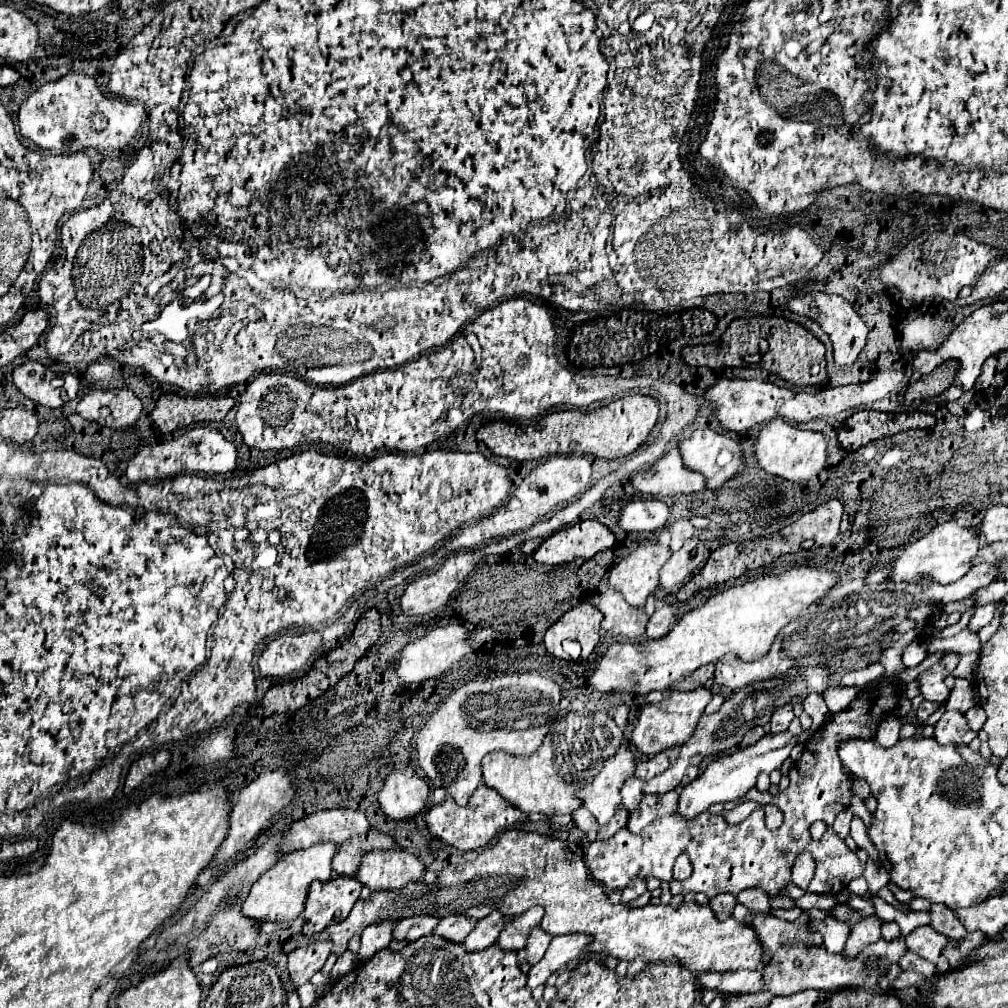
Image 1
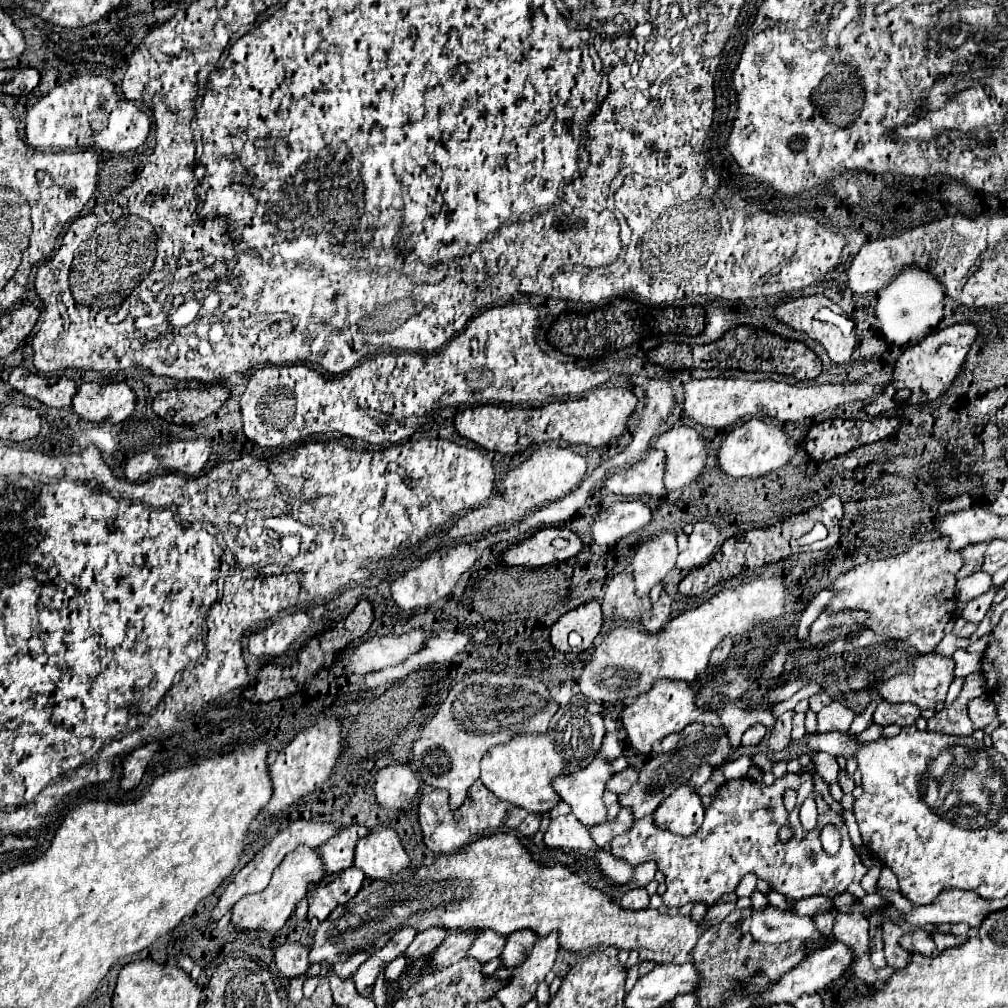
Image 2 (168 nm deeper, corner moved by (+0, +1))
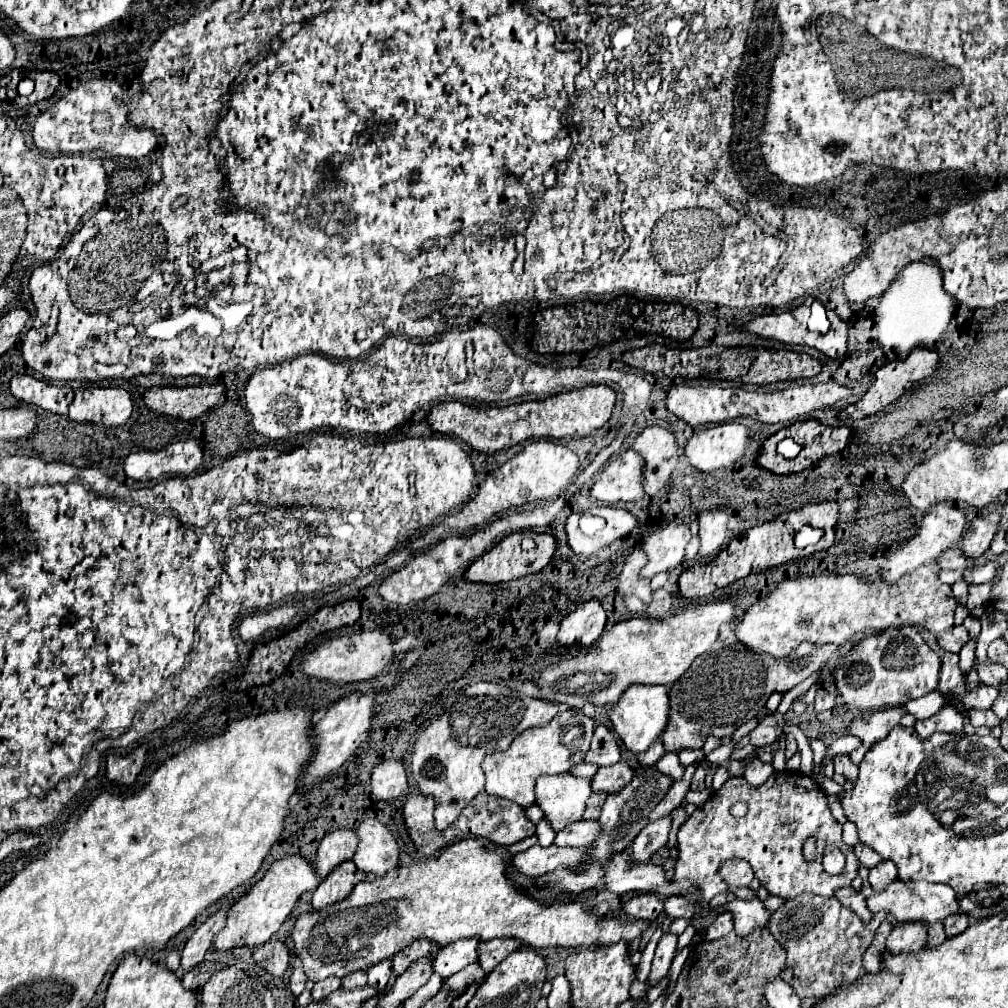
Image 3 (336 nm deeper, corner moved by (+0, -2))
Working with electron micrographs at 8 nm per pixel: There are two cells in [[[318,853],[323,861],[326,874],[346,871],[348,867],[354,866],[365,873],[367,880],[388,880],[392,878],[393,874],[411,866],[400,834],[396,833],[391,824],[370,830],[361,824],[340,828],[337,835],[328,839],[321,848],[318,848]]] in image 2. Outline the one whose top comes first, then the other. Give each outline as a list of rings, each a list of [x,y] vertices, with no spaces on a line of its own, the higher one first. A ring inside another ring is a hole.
[[[352,824],[337,832],[337,835],[328,839],[318,853],[323,861],[326,874],[346,871],[354,866],[354,851],[358,839],[365,838],[369,829],[361,824]]]
[[[391,824],[370,829],[365,838],[357,840],[354,867],[361,869],[367,880],[388,880],[410,866],[400,834]]]

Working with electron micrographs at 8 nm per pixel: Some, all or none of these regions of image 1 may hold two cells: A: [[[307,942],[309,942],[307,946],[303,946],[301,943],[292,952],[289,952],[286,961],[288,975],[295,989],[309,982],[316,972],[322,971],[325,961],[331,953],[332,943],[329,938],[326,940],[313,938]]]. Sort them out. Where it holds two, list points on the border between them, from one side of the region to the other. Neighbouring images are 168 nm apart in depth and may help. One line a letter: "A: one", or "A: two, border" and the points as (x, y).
A: one

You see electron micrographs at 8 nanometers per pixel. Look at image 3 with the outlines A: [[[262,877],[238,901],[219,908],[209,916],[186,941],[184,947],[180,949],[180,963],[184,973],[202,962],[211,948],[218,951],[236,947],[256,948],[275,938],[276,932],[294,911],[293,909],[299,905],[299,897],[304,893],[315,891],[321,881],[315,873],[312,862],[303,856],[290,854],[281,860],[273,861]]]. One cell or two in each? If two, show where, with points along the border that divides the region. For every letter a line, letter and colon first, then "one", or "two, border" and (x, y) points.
A: two, border (234, 902), (226, 913), (225, 923), (213, 935), (211, 940), (213, 947)

